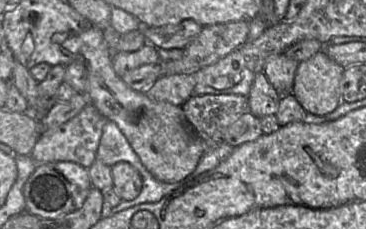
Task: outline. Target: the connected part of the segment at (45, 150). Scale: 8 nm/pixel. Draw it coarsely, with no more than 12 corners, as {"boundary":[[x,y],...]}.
{"boundary":[[88,101],[42,129],[31,157],[89,168],[106,118]]}

